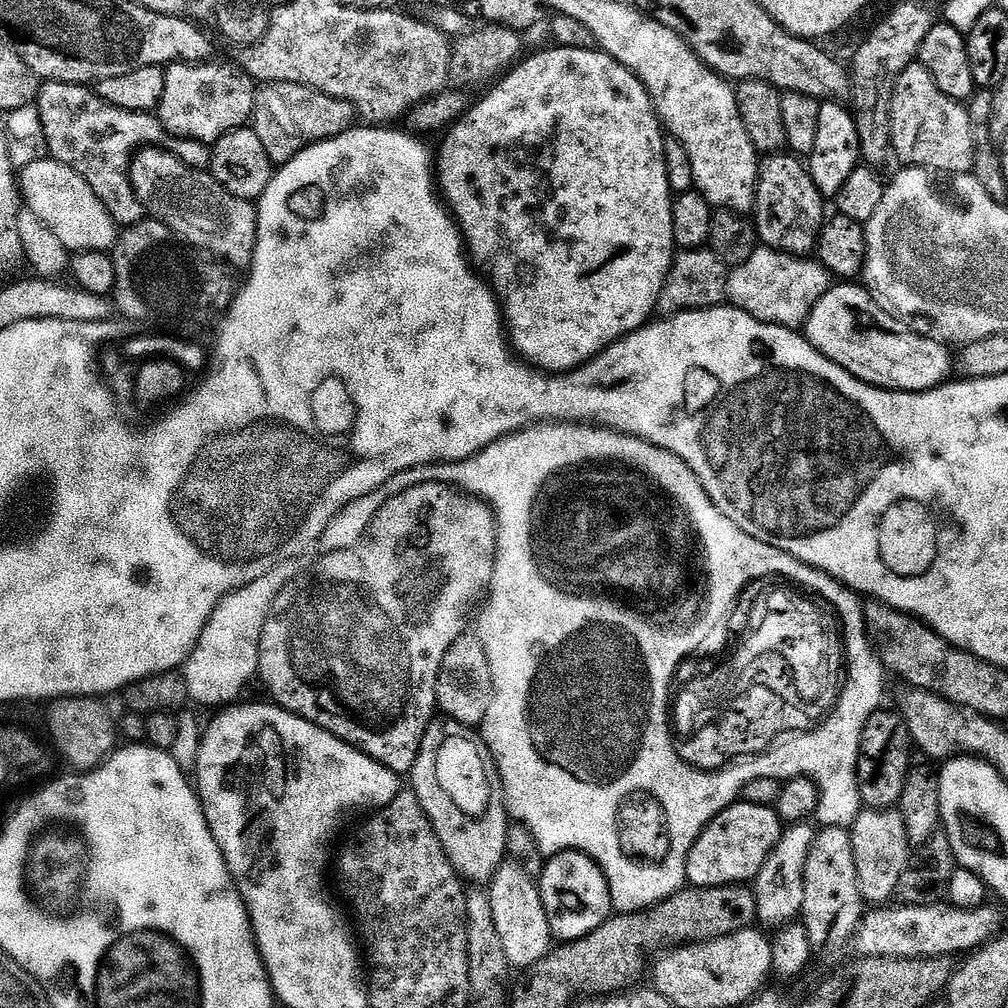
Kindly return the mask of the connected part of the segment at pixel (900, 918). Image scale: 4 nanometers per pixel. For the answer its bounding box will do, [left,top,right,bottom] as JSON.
[854,902,998,960]

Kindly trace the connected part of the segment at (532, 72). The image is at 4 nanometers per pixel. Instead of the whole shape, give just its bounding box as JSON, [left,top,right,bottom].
[434,46,674,374]

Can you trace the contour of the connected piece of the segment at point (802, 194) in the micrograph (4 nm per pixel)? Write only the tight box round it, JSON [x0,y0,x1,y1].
[754,154,826,257]

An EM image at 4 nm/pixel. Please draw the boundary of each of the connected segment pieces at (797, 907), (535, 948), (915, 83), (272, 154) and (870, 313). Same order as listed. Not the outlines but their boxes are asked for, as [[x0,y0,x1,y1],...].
[[754,823,817,926],[487,862,554,970],[888,62,976,174],[250,84,354,166],[802,282,949,392]]

